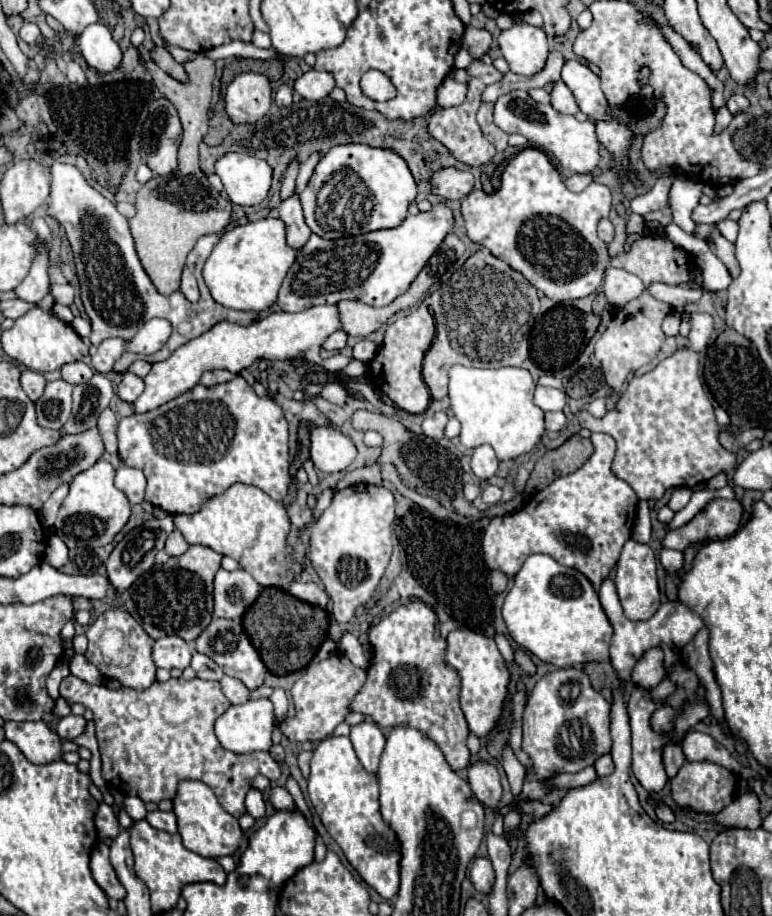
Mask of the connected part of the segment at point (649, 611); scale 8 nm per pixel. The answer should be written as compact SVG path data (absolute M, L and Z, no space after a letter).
M634 539L626 541L626 545L622 547L622 555L620 555L620 567L616 565L614 583L618 589L618 597L620 597L624 615L630 621L646 621L660 607L660 591L658 591L658 579L656 579L656 557L648 545L638 543Z

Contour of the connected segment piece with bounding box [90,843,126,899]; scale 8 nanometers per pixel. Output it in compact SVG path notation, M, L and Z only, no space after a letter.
M100 843L94 847L94 851L90 853L90 869L92 869L94 881L104 889L104 893L108 897L112 897L112 899L124 899L126 897L126 889L122 887L122 883L116 877L114 867L110 865L106 845Z

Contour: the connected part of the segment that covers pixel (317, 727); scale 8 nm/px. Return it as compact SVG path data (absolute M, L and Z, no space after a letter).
M332 653L324 661L312 661L306 667L304 675L292 687L292 701L296 707L296 715L292 719L284 719L278 727L290 741L322 741L332 735L332 731L346 719L350 713L350 699L362 689L366 681L366 671L352 665L352 661L342 653Z

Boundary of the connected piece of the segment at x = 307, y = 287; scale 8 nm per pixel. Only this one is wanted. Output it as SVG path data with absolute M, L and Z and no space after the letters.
M436 203L430 211L408 215L402 225L392 229L378 229L342 239L322 239L312 233L294 265L288 269L276 305L282 311L304 311L314 305L332 305L342 299L356 299L372 307L390 305L410 287L452 229L452 209L446 203Z

